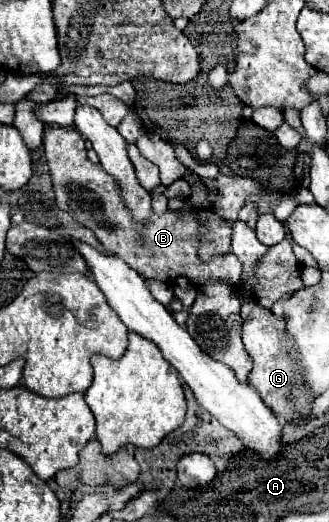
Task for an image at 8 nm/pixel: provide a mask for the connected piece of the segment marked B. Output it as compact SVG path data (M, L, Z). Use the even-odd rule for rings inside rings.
M58 124L44 126L44 154L60 210L68 212L80 224L94 230L110 254L120 256L144 278L172 284L178 276L186 276L190 282L198 282L198 286L206 280L226 280L232 284L232 288L240 288L242 268L232 252L212 258L210 264L202 264L198 260L198 236L204 232L204 228L198 224L194 212L180 216L168 210L164 216L152 216L148 224L136 222L120 200L120 190L114 178L100 164L92 164L88 160L84 144L86 140L76 128L64 128Z

